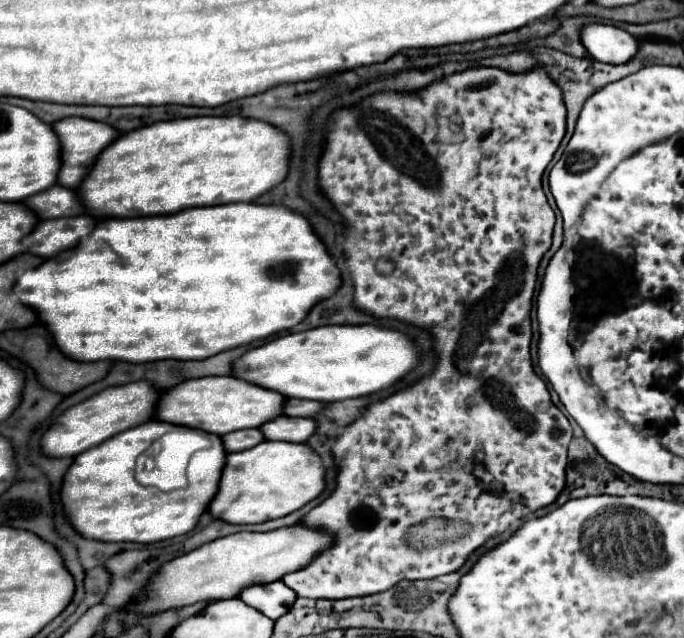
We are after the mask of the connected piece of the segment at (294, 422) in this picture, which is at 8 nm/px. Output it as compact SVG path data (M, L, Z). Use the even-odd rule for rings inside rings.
M275 417L267 423L263 423L261 433L265 439L271 441L293 441L293 443L303 443L311 433L315 431L315 421L307 417Z

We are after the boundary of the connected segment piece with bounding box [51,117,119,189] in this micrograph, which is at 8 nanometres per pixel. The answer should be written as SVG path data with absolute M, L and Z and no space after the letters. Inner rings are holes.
M65 117L61 121L55 121L51 127L61 145L61 169L57 175L57 185L67 187L67 189L77 189L77 185L87 175L87 171L91 171L99 153L119 135L119 131L111 129L109 125L103 125L101 121L83 119L83 117Z

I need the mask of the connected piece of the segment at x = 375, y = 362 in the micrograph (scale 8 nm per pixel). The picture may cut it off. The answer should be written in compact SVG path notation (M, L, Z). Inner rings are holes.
M327 325L327 327L315 327L309 331L277 337L273 341L267 341L243 353L239 359L231 363L231 375L247 383L259 385L263 389L277 391L283 397L331 403L331 401L363 397L387 389L393 383L397 383L403 375L407 375L413 367L417 367L417 363L419 363L419 353L415 349L415 343L399 331L383 329L375 325Z

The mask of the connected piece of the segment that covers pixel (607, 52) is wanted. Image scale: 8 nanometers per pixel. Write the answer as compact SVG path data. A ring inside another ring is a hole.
M603 23L583 25L579 39L593 59L611 65L629 61L631 57L635 57L635 49L639 47L639 41L633 35L619 27Z

